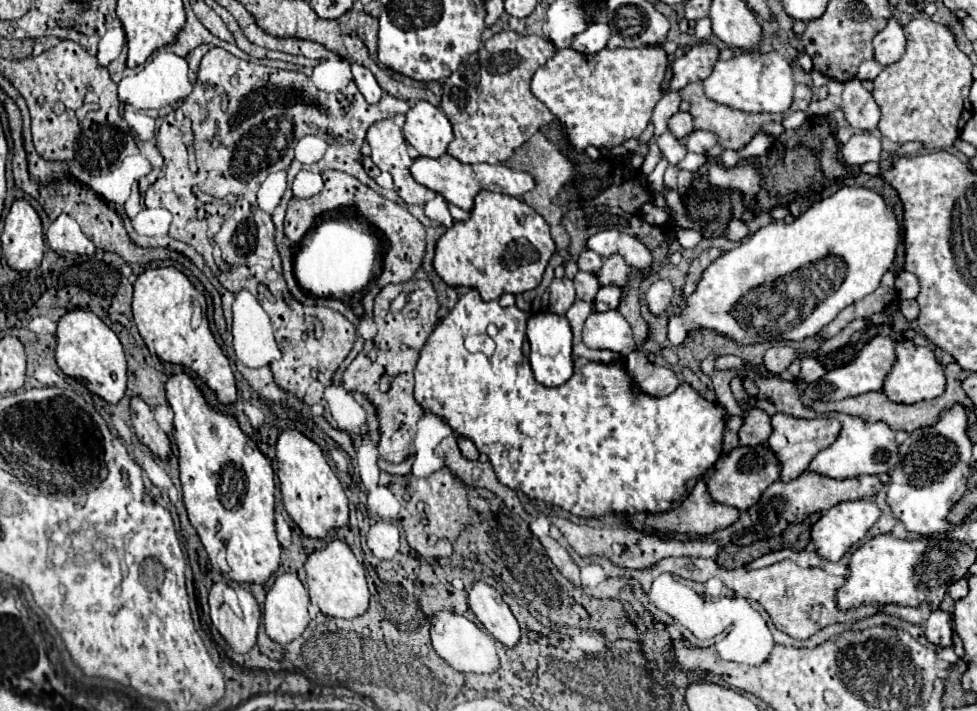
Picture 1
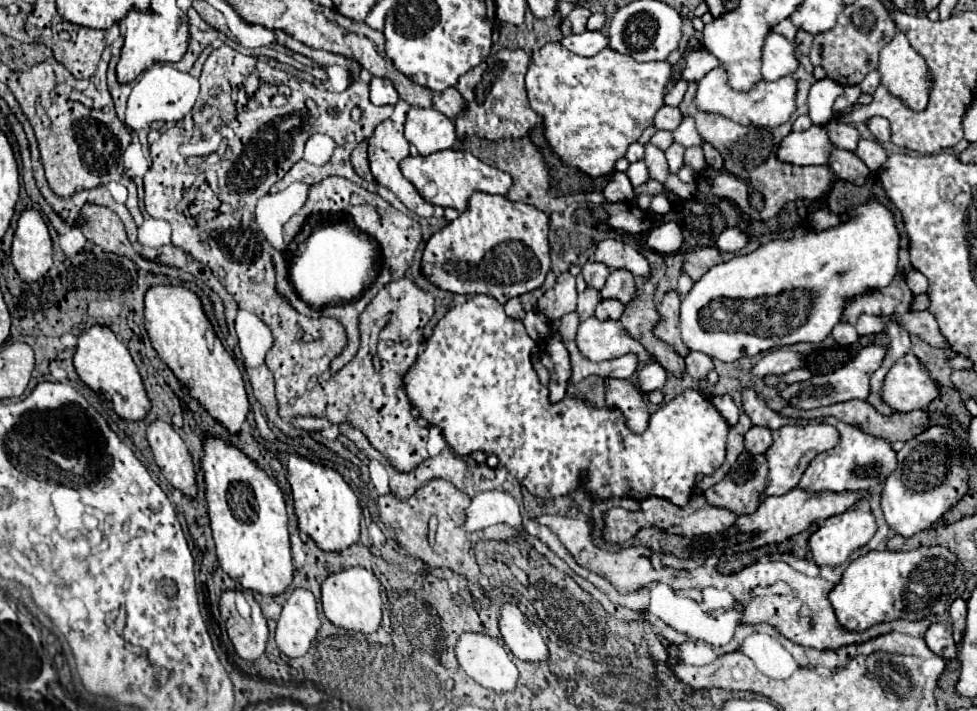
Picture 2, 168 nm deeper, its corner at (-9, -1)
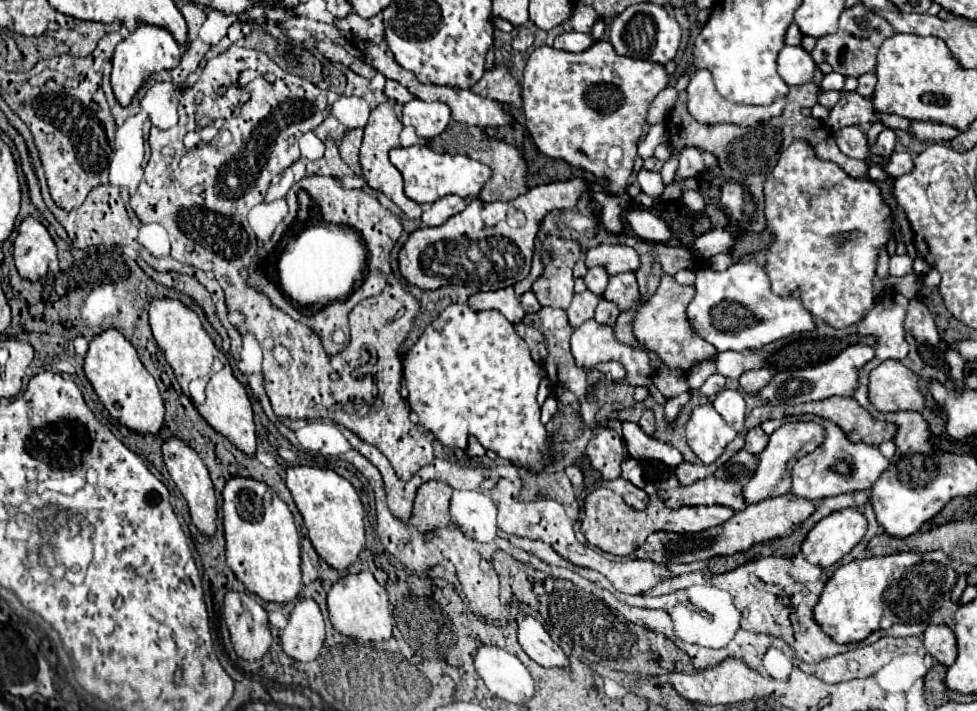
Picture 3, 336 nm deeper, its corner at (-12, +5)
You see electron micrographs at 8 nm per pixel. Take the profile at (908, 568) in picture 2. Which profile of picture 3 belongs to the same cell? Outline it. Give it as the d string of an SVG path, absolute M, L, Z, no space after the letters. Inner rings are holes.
M942 551L932 553L898 553L886 557L866 557L862 561L852 561L840 565L834 575L824 585L820 601L814 607L814 619L820 629L830 635L836 643L858 643L866 639L872 631L888 629L894 623L924 623L928 617L940 609L942 597L956 583L956 571L950 567L950 559Z

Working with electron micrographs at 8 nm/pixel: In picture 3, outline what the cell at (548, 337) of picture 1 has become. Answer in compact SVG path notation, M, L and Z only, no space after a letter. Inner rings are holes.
M550 395L548 399L546 399L546 403L542 405L542 417L540 417L540 421L546 425L550 419L552 419L552 415L556 413L556 405L558 405L558 401L556 401L556 397L554 395Z

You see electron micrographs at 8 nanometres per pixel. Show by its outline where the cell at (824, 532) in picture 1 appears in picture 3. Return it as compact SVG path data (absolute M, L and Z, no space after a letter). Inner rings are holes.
M856 509L836 511L814 525L802 543L806 561L818 567L830 567L852 551L866 533L866 519Z

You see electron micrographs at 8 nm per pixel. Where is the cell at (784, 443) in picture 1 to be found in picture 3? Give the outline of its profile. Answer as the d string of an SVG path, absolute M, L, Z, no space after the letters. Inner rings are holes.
M796 421L796 423L786 423L786 425L778 427L770 435L768 447L758 455L758 467L756 467L752 479L748 481L748 485L744 487L746 503L752 505L752 503L758 503L758 501L768 499L768 497L786 495L790 491L790 485L792 485L790 473L792 473L794 463L800 457L812 453L822 441L824 441L824 429L812 421Z

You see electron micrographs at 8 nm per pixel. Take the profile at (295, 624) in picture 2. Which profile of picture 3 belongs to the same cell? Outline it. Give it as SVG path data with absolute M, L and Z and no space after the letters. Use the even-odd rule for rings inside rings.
M312 599L296 603L286 629L282 631L284 653L300 663L318 659L324 647L324 617Z

